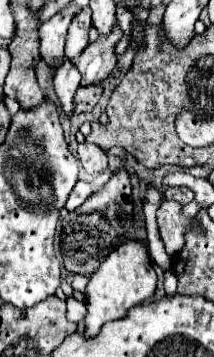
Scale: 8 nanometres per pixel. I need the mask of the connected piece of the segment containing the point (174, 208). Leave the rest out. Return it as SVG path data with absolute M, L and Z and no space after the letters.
M164 201L156 211L160 237L164 241L164 247L166 247L168 255L174 255L184 247L184 231L186 231L186 227L196 225L196 219L186 219L180 213L180 209L182 209L180 203Z

